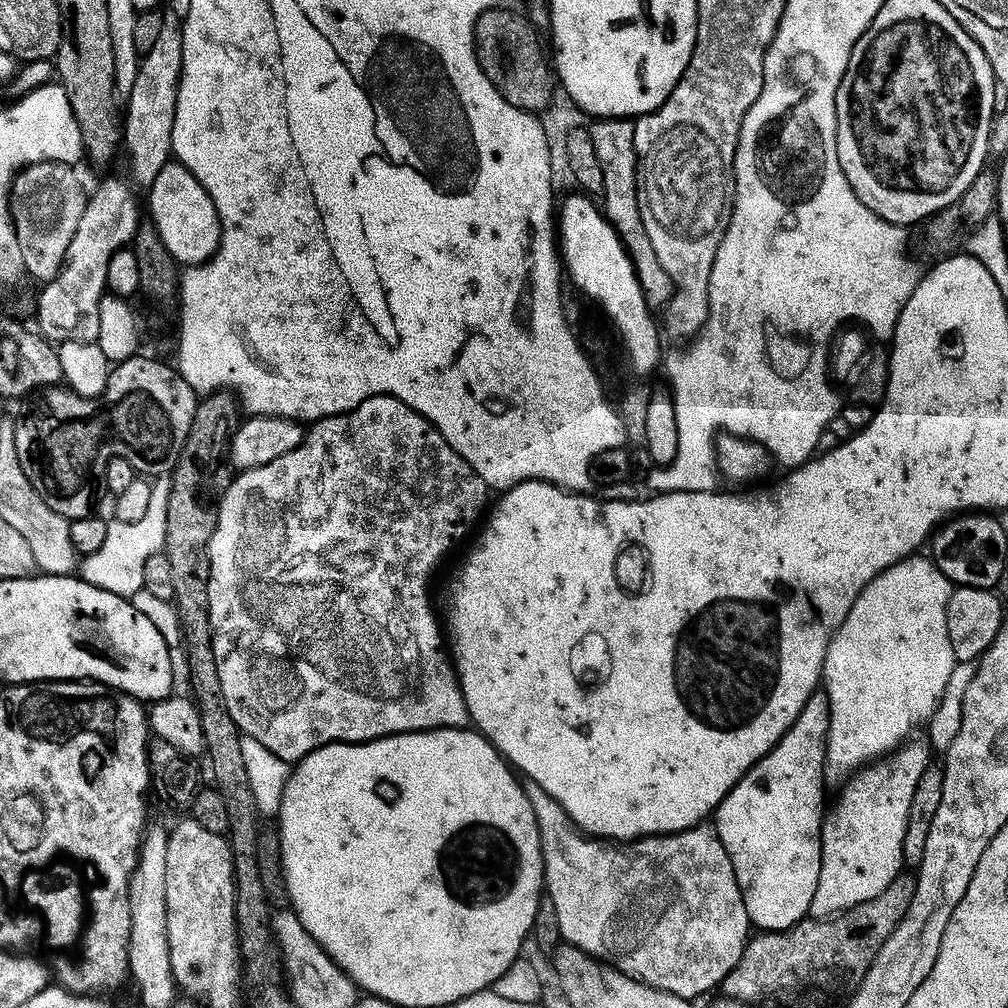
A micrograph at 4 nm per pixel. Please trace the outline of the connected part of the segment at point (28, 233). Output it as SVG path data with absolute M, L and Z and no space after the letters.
M43 160L21 168L12 177L12 221L22 250L24 270L39 282L53 280L58 274L66 246L70 246L70 238L74 238L76 223L78 218L82 218L82 210L88 201L86 188L84 192L84 184L76 171L71 164Z

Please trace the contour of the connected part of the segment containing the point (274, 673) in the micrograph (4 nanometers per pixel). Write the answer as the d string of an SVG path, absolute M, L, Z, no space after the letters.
M371 396L348 412L315 421L305 431L302 443L294 446L290 454L266 462L266 466L243 469L237 476L240 477L237 480L235 477L220 497L216 529L208 543L208 617L226 710L241 733L262 742L278 758L295 762L327 744L361 744L363 740L397 736L400 732L465 727L469 723L466 702L446 647L442 624L440 628L428 597L428 587L444 555L455 544L462 543L476 519L485 515L490 495L486 481L449 446L425 416L419 416L410 405L393 396Z

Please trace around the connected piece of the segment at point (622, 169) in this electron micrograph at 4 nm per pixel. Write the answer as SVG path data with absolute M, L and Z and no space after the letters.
M601 117L591 121L588 129L602 167L602 211L605 219L611 222L613 231L619 233L626 244L629 263L635 266L635 275L642 286L642 296L646 298L649 311L662 310L667 307L675 288L673 280L658 262L658 256L650 244L650 238L647 237L641 220L643 212L637 202L636 190L636 151L633 140L635 123L627 117Z

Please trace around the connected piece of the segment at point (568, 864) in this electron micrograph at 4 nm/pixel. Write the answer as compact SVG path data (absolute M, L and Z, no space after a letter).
M524 778L520 780L522 790L526 798L530 798L530 807L534 810L534 818L538 822L538 838L542 842L542 858L544 859L544 886L546 900L552 903L552 912L556 915L555 931L559 939L565 945L582 950L587 956L597 960L611 962L618 971L635 980L641 980L644 984L658 990L666 990L675 996L681 996L687 1000L695 1001L696 996L708 992L712 987L723 985L726 974L732 972L732 967L742 958L744 946L750 939L750 921L746 914L746 906L742 902L740 887L734 874L734 866L730 862L730 854L726 854L726 846L722 846L722 838L718 838L715 827L711 823L696 824L681 832L667 832L664 836L641 836L639 840L631 842L613 842L599 836L589 836L538 786L538 782Z

